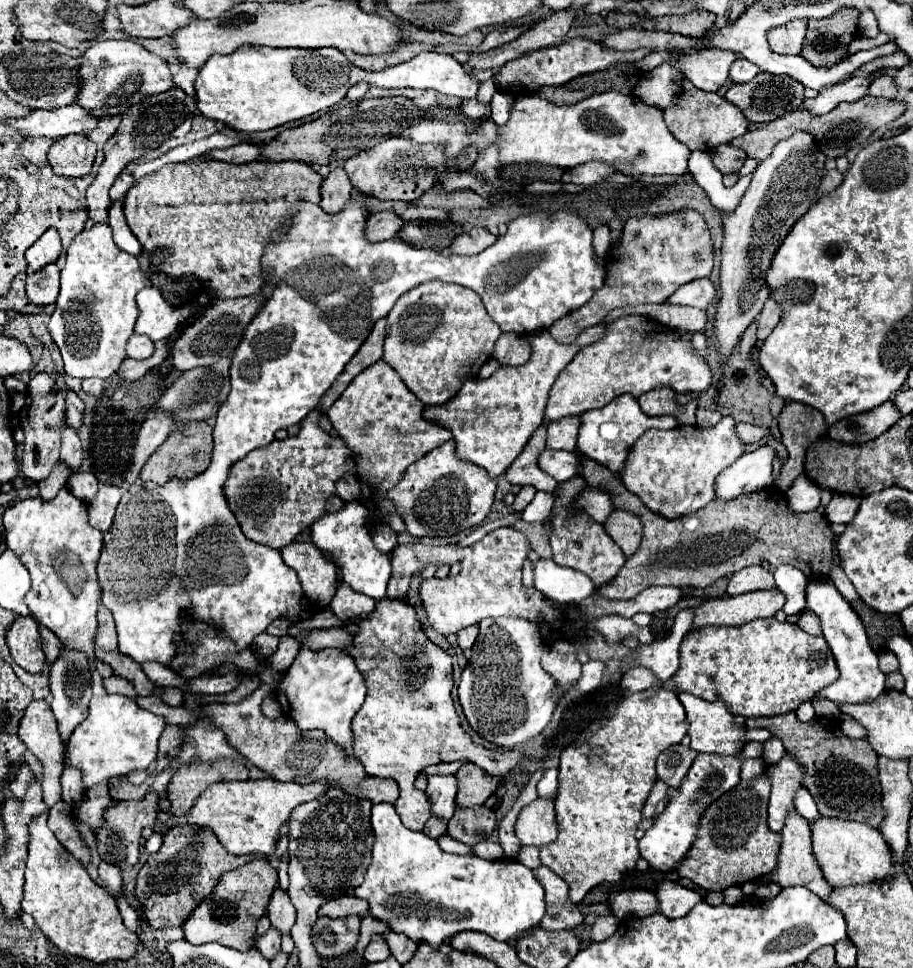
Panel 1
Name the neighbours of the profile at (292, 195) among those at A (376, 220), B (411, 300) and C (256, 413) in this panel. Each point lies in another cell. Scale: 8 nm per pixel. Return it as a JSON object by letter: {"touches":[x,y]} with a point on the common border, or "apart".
{"A":"apart","B":"apart","C":{"touches":[292,210]}}

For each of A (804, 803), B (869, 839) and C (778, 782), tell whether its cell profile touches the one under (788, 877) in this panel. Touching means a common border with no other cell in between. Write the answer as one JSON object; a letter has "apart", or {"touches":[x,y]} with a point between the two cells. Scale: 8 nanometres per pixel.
{"A":{"touches":[801,816]},"B":{"touches":[817,861]},"C":{"touches":[784,819]}}

